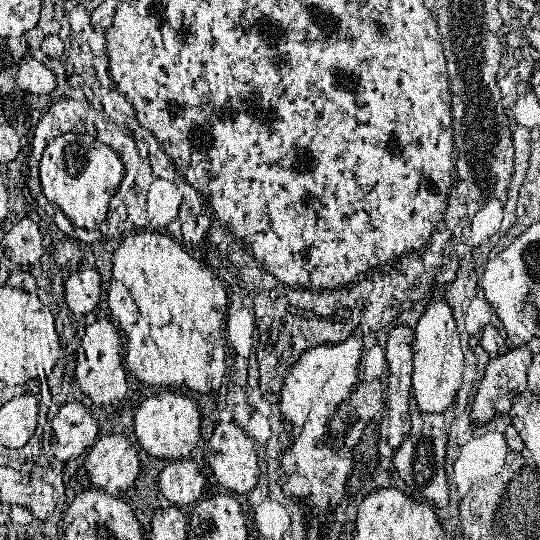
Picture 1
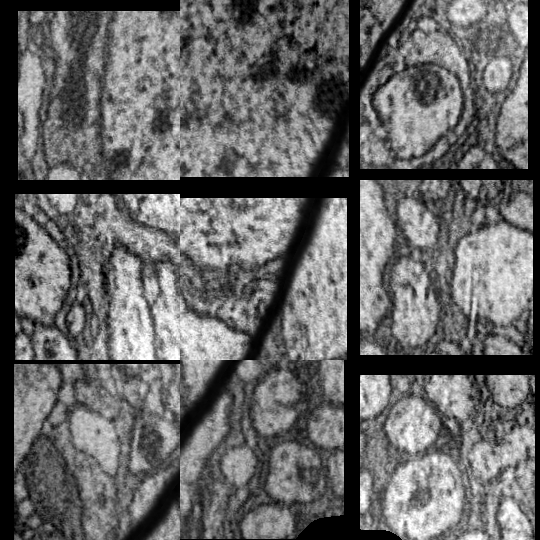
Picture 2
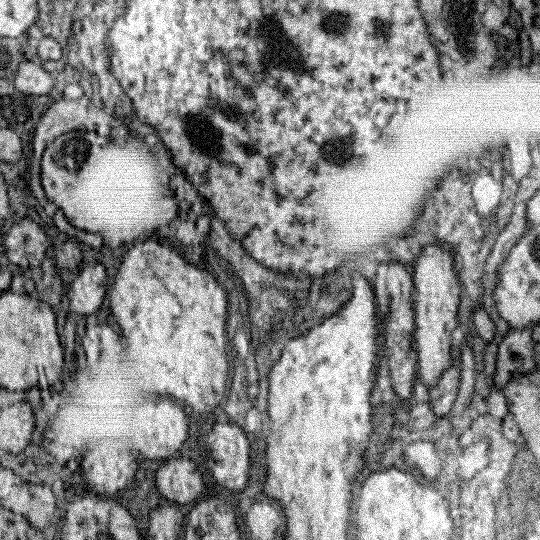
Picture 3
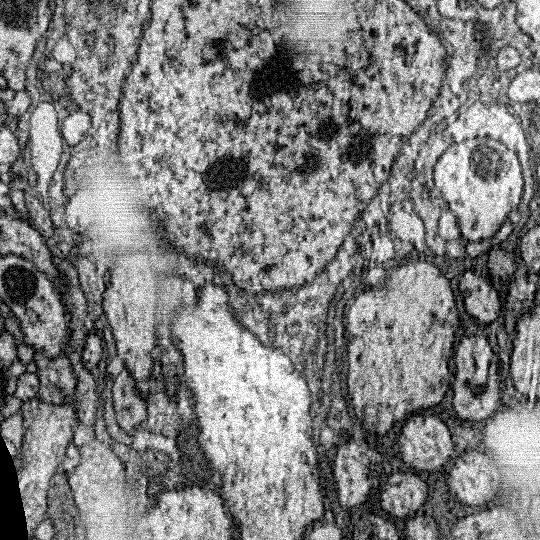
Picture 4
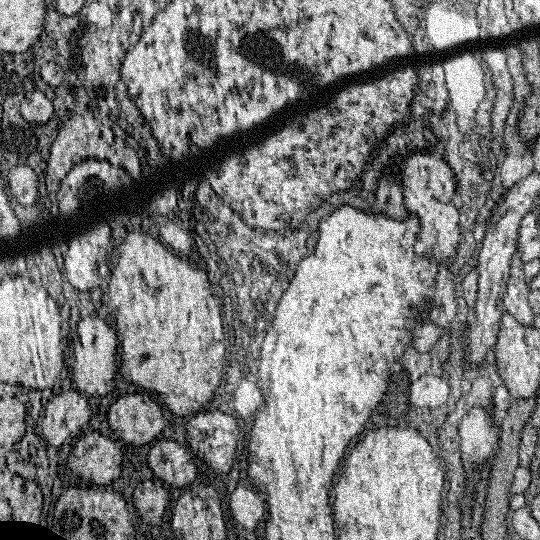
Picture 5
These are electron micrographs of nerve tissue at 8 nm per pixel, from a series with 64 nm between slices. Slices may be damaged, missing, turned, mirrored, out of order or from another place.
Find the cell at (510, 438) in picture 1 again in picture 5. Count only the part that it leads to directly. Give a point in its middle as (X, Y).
(502, 398)

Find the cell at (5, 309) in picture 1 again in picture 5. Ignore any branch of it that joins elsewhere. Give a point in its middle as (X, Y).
(20, 331)

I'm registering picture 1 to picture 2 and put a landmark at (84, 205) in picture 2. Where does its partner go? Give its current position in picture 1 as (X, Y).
(467, 223)

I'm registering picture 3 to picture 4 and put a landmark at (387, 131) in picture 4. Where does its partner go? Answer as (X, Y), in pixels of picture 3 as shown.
(173, 116)

